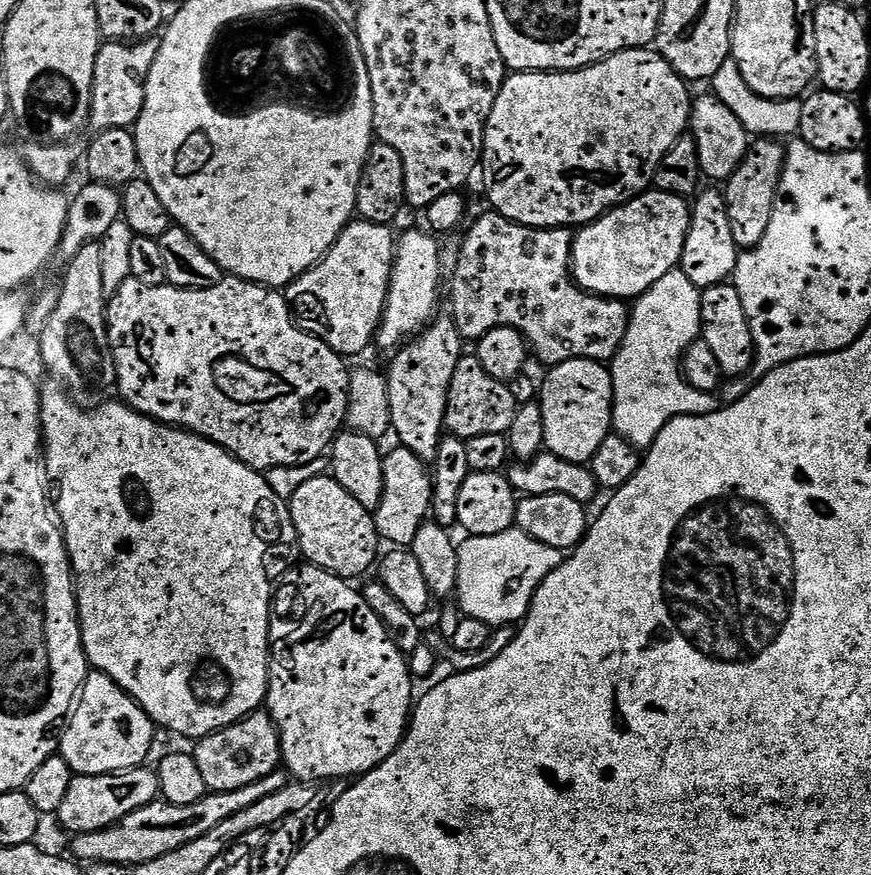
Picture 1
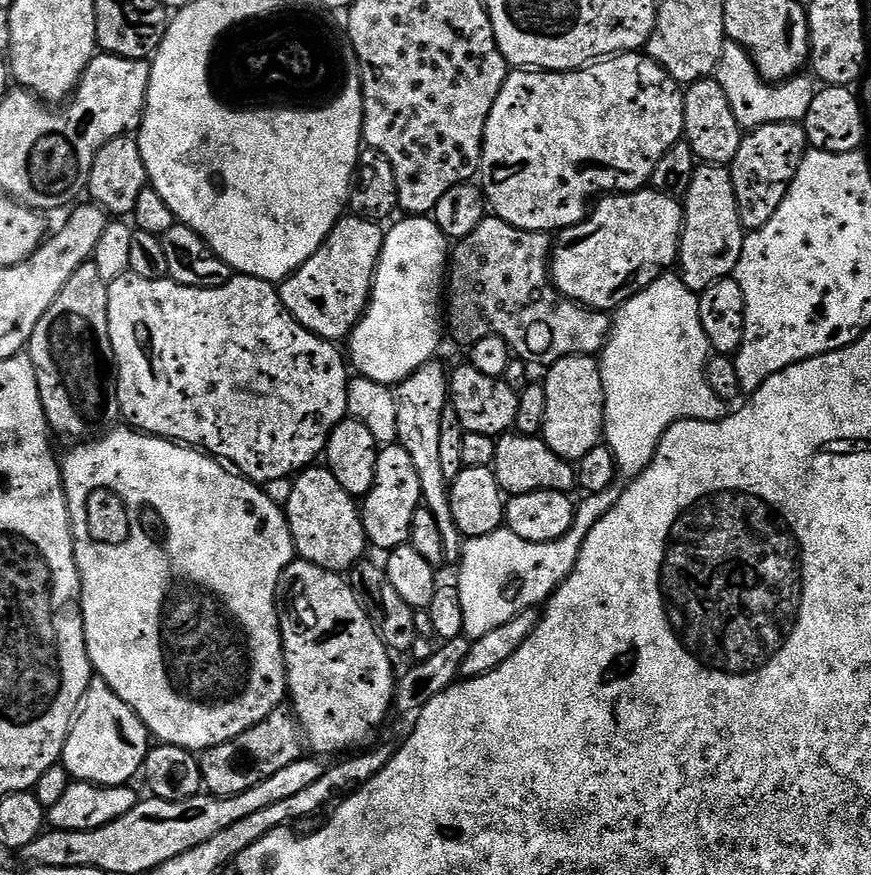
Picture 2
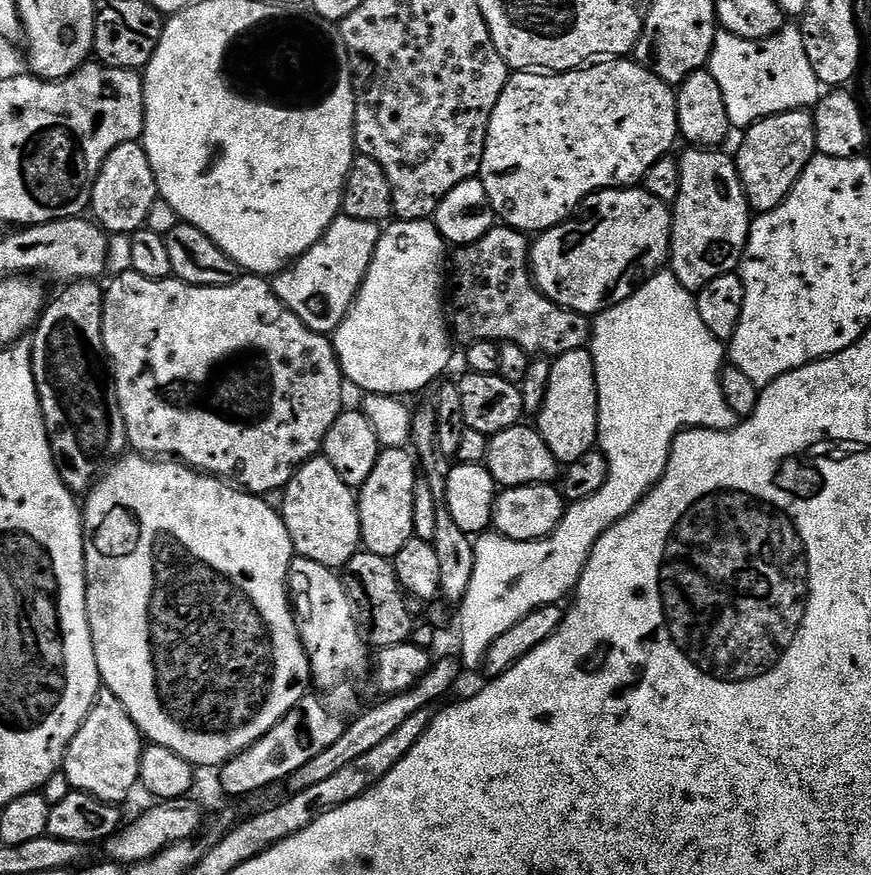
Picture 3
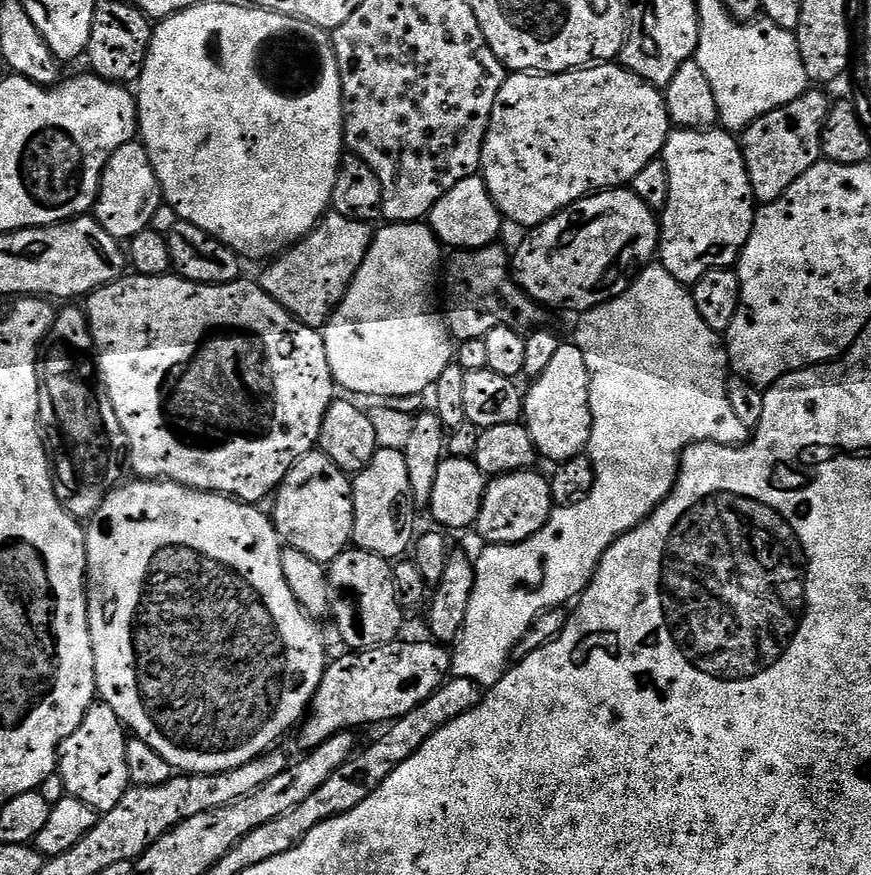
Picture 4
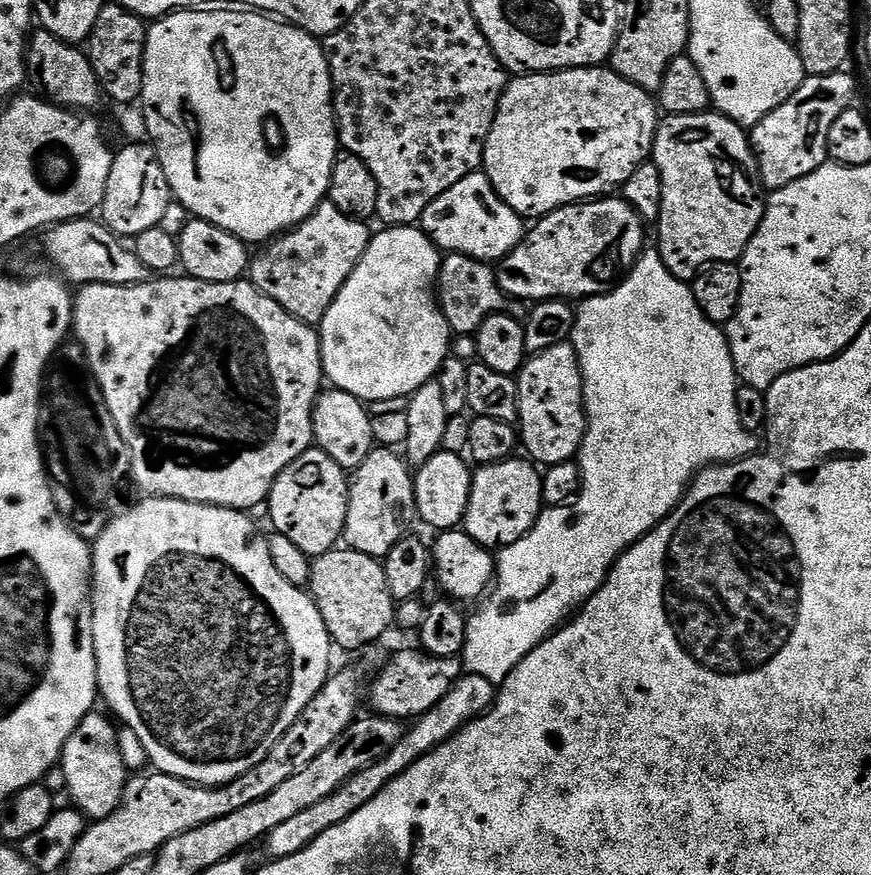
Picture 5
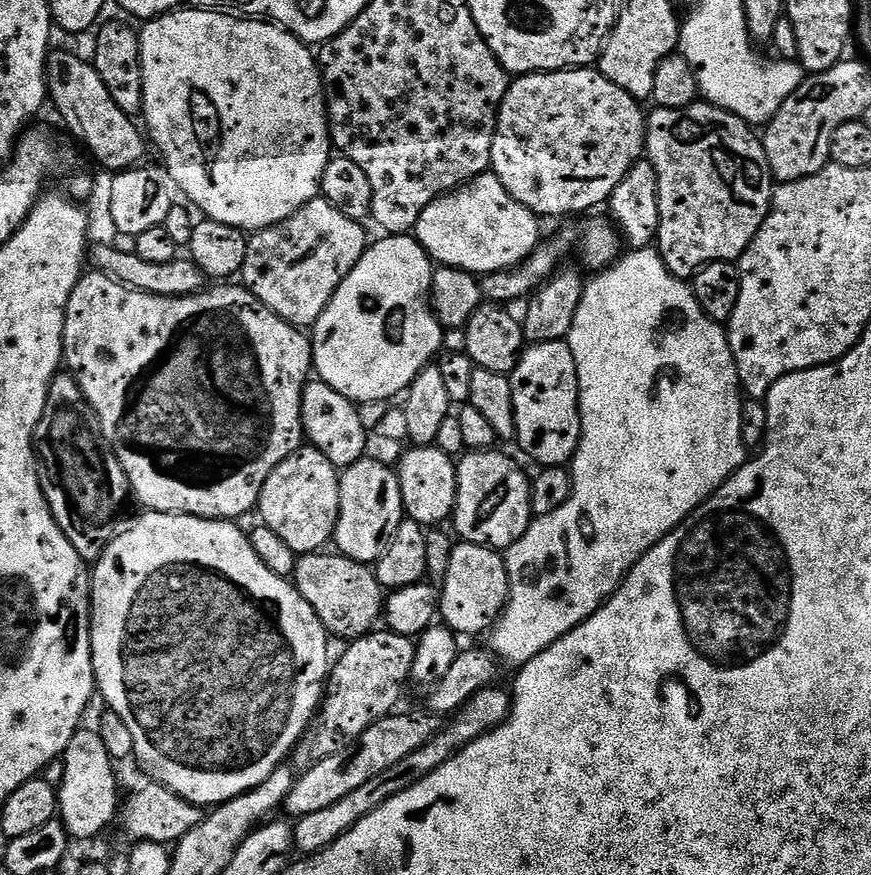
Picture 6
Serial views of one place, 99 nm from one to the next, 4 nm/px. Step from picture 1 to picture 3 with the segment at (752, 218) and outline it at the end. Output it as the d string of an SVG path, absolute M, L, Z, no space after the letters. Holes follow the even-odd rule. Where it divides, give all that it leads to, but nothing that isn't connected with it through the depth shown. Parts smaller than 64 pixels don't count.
M805 109L772 115L749 126L743 136L738 152L734 154L739 180L742 182L744 192L747 194L749 209L756 214L769 212L776 209L784 201L789 194L789 190L792 189L798 177L801 176L802 170L817 153L812 115Z

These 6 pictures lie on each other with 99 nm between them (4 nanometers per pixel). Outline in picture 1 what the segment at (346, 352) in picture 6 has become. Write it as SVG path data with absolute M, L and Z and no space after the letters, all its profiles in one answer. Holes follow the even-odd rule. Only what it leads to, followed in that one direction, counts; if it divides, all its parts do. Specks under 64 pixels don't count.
M415 230L399 237L396 262L392 266L392 281L388 287L388 302L384 307L384 318L380 322L378 333L378 344L384 348L399 349L405 342L423 332L437 315L436 299L440 296L440 248L436 245L437 237L424 232Z

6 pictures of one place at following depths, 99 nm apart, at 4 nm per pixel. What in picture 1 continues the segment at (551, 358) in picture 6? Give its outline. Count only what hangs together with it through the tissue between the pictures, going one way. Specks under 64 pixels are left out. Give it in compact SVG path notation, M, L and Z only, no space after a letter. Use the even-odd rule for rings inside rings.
M571 360L555 365L540 388L538 403L544 423L544 446L566 462L588 464L613 431L611 371L598 360Z

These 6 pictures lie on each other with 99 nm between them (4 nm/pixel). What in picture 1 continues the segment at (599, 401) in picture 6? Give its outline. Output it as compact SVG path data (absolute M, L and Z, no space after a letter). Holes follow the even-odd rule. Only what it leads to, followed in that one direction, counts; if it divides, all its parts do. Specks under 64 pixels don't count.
M673 270L654 286L650 286L644 295L635 301L631 307L628 330L622 346L616 352L616 357L610 361L612 374L612 426L615 435L626 438L634 447L647 450L658 438L658 434L674 418L679 416L708 416L715 412L718 407L718 400L711 392L694 390L684 378L682 361L686 350L695 342L701 339L702 329L702 306L700 305L701 289L686 278L686 274L679 270ZM515 526L502 534L468 536L465 541L465 544L461 543L458 548L458 582L456 583L456 592L458 597L460 596L458 607L465 617L481 620L490 626L512 626L523 621L528 615L540 583L566 559L561 549L546 546Z

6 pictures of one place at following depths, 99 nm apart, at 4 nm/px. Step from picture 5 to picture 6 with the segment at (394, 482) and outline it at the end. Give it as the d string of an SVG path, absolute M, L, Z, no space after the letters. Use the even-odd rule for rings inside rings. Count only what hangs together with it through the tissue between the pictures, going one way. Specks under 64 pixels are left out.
M365 458L343 469L339 478L340 513L334 533L335 551L359 564L375 565L390 538L394 538L394 530L406 518L399 475L382 461Z

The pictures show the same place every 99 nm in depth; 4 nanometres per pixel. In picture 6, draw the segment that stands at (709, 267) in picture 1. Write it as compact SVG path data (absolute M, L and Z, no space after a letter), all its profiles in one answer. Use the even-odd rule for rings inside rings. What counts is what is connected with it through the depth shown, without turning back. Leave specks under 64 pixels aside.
M697 102L685 108L658 108L653 107L646 116L646 156L651 160L656 177L658 178L658 206L660 207L660 225L655 243L658 245L660 256L664 260L664 265L671 272L681 278L691 278L700 271L706 264L713 264L719 260L729 262L739 261L744 255L744 251L750 246L750 242L758 234L762 222L768 217L768 211L772 205L772 194L774 191L774 179L771 168L767 164L764 141L755 132L753 125L748 124L742 118L730 114L726 110L717 108L715 104L707 102Z

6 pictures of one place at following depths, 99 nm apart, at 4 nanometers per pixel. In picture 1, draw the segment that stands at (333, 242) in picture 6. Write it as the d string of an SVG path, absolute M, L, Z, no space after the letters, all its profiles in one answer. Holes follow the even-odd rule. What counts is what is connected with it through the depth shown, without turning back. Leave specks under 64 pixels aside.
M353 219L342 230L324 259L313 266L309 272L303 272L286 288L286 299L304 331L331 346L345 358L356 356L367 350L377 339L380 322L384 318L384 307L388 302L388 287L392 281L392 266L396 262L398 240L393 229L386 224L371 224L368 220Z

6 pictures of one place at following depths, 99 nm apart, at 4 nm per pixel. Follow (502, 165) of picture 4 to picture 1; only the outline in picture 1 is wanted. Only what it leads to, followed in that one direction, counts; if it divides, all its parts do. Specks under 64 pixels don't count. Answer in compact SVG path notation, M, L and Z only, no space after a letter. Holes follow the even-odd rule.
M627 48L589 68L576 68L573 72L512 72L500 88L498 98L490 110L488 128L484 132L484 150L482 153L482 173L484 172L484 192L493 209L513 220L516 224L525 224L531 228L567 228L583 226L603 216L612 208L633 200L637 194L647 192L653 187L656 171L666 158L668 151L678 142L678 138L689 131L692 118L693 93L688 93L689 81L684 80L666 62L659 51L647 48Z

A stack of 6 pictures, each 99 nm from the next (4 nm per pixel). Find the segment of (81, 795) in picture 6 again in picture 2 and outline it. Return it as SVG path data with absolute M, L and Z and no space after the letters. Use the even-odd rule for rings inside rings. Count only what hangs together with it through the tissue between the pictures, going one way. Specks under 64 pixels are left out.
M93 678L64 744L62 763L69 777L86 784L128 784L141 775L149 747L150 733L138 714L114 694L106 681Z

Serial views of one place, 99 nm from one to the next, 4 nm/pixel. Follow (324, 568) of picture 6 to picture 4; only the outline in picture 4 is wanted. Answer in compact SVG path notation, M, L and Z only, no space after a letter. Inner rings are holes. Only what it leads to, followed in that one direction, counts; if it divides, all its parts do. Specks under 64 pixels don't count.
M355 546L349 547L327 565L330 593L330 620L336 623L336 632L352 650L377 648L401 635L405 609L396 597L392 564L378 554L370 554Z

